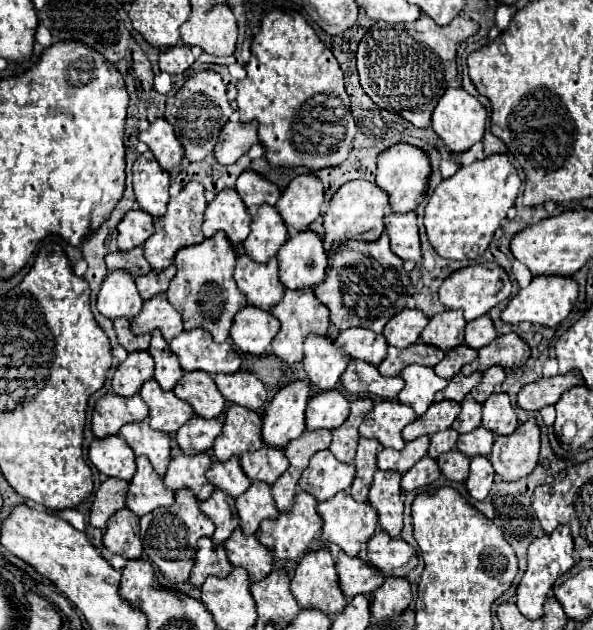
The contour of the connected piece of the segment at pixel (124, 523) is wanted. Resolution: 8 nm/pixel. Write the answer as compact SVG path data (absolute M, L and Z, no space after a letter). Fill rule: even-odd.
M128 508L118 510L108 520L102 542L112 554L122 554L124 558L140 558L142 542L136 514L132 514Z

